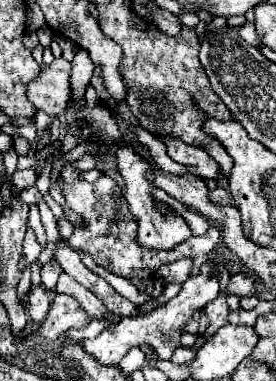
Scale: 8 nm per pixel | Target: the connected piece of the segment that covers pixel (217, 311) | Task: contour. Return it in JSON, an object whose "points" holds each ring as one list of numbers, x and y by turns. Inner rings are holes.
{"points":[[219,295,215,301,211,301,209,305,205,305,205,313,207,313,207,317,209,317,209,329,207,329,207,333,215,333,219,327,225,327,225,325,229,325,229,305,227,305,227,301,225,301,225,297,223,295]]}

